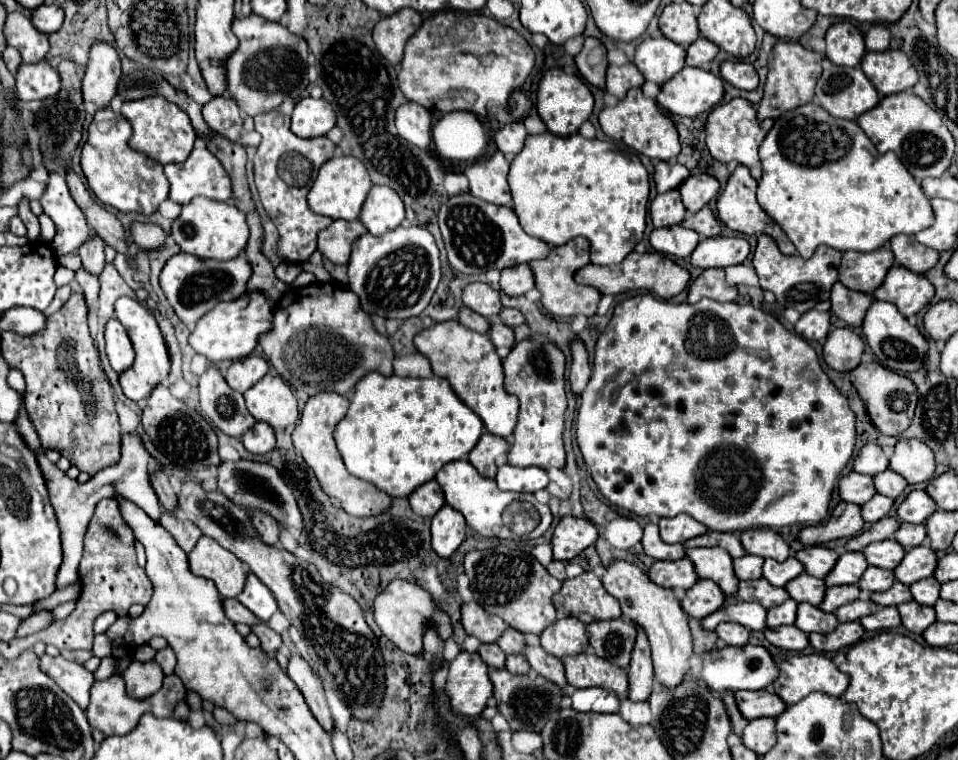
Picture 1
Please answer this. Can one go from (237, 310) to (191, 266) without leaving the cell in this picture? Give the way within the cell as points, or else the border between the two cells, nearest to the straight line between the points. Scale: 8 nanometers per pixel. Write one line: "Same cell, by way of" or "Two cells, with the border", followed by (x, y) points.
Two cells, with the border (191, 329), (194, 328), (197, 321), (203, 315), (209, 314), (209, 311), (212, 311), (218, 302), (236, 301), (247, 292)

